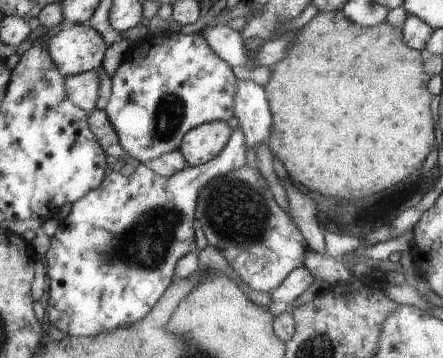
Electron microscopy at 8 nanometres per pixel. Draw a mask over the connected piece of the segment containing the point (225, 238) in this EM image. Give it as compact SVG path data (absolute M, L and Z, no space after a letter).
M244 164L229 174L215 177L206 187L199 189L195 219L208 245L225 258L230 274L251 291L271 293L291 270L303 265L301 233L291 223L291 219L279 207L275 207L271 191L265 181L259 179L257 169L251 169L251 166Z

